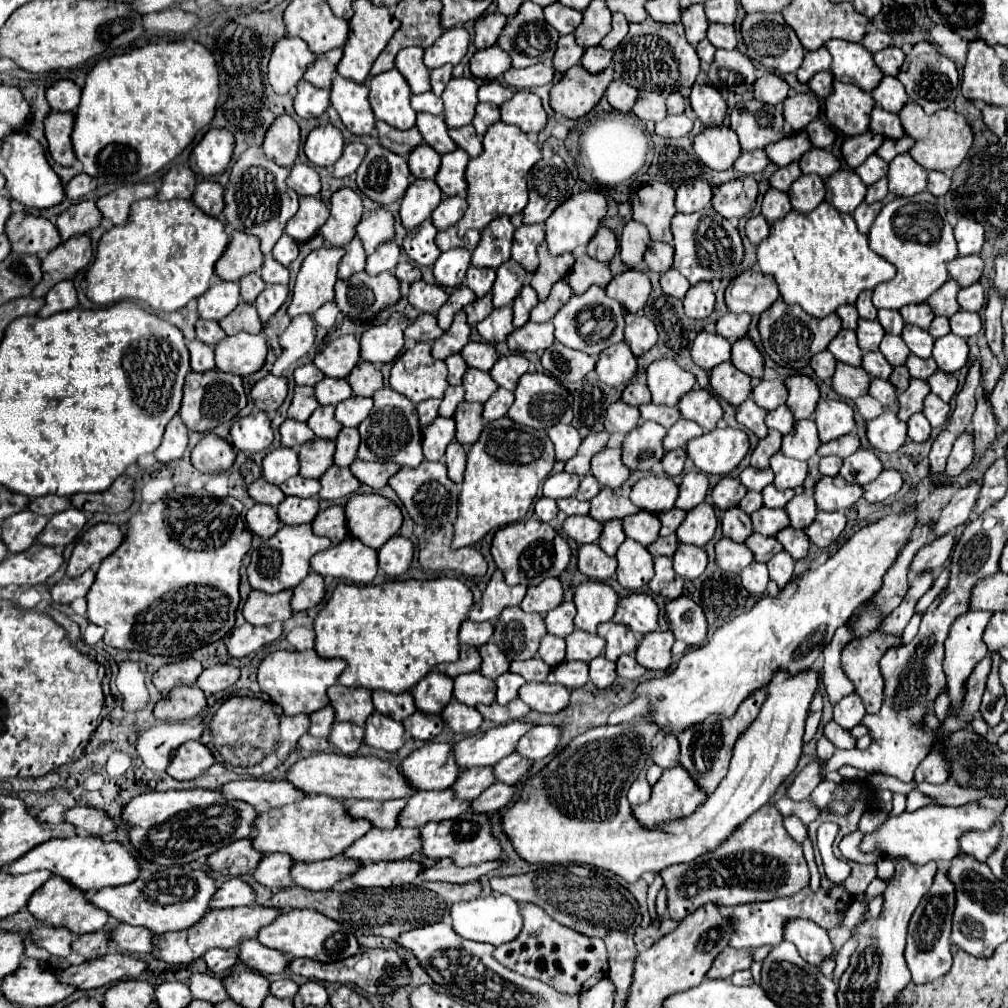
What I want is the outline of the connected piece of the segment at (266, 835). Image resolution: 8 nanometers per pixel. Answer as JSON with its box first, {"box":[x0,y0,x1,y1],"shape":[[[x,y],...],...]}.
{"box":[251,795,371,861],"shape":[[[311,795],[297,803],[289,803],[285,807],[273,807],[255,819],[255,833],[251,835],[251,843],[259,853],[287,853],[293,861],[321,861],[341,855],[351,843],[361,839],[371,829],[371,823],[365,819],[353,819],[347,815],[347,809],[337,799],[327,799],[325,795]]]}

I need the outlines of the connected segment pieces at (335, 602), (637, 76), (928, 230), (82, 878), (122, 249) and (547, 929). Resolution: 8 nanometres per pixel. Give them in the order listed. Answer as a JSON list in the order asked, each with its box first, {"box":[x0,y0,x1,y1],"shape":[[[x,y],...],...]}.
[{"box":[315,577,473,693],"shape":[[[437,577],[431,581],[389,581],[383,585],[341,583],[315,619],[315,651],[325,659],[339,657],[347,661],[347,669],[339,677],[339,683],[345,687],[405,693],[411,691],[435,665],[459,659],[457,633],[461,623],[467,619],[471,605],[473,593],[455,577]]]},{"box":[613,19,699,97],"shape":[[[645,19],[643,23],[631,23],[627,37],[615,49],[613,65],[617,75],[637,87],[639,91],[657,91],[663,97],[679,89],[689,89],[699,75],[699,57],[695,47],[685,39],[685,31],[681,23],[657,23],[653,19]]]},{"box":[869,191,957,309],"shape":[[[929,191],[887,203],[869,231],[869,245],[897,267],[897,275],[873,291],[873,305],[877,309],[901,309],[909,303],[925,303],[949,279],[947,261],[957,257],[957,241],[953,227],[945,219],[943,199],[935,199]]]},{"box":[7,835,139,893],"shape":[[[93,835],[49,839],[41,845],[37,845],[33,851],[25,853],[21,859],[13,861],[7,867],[7,873],[23,875],[23,873],[31,873],[37,869],[47,869],[53,875],[59,875],[61,879],[65,879],[69,885],[73,885],[75,889],[79,889],[83,893],[89,893],[93,889],[97,891],[103,887],[119,887],[119,885],[135,881],[139,875],[137,861],[131,857],[131,853],[121,843],[115,843],[115,841],[105,843]]]},{"box":[87,199,229,311],"shape":[[[143,199],[133,203],[129,223],[123,227],[109,229],[97,247],[97,257],[87,269],[87,297],[95,305],[111,305],[117,301],[143,301],[155,311],[177,311],[183,309],[191,299],[197,299],[209,289],[211,275],[217,259],[225,253],[229,235],[223,231],[223,223],[215,217],[205,215],[195,203],[185,199],[157,201]]]},{"box":[493,903,609,995],"shape":[[[523,903],[521,915],[523,915],[521,935],[517,935],[517,939],[509,943],[503,943],[501,947],[495,947],[493,951],[493,959],[497,959],[501,965],[525,977],[539,979],[551,985],[557,993],[565,995],[579,995],[581,991],[587,991],[607,975],[609,971],[607,949],[601,939],[587,937],[579,931],[573,931],[553,921],[535,903]]]}]

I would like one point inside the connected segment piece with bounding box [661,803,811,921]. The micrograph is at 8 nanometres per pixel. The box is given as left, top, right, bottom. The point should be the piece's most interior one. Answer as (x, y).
(755, 864)

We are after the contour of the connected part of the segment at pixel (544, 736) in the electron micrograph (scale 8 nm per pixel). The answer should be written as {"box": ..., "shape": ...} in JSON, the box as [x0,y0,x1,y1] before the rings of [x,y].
{"box":[515,725,563,761],"shape":[[[539,725],[539,727],[533,727],[533,731],[525,733],[517,741],[515,751],[521,757],[529,759],[529,761],[543,759],[543,757],[547,757],[549,753],[553,753],[557,749],[559,739],[561,739],[561,733],[563,733],[563,729],[561,727],[555,727],[555,725]]]}

